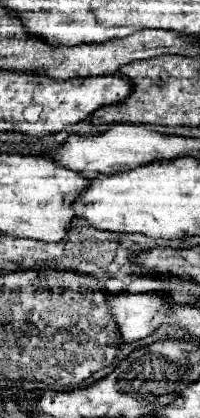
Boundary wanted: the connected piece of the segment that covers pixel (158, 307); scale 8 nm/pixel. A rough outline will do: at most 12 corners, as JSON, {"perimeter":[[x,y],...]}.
{"perimeter":[[164,291],[108,295],[124,341],[162,323]]}

